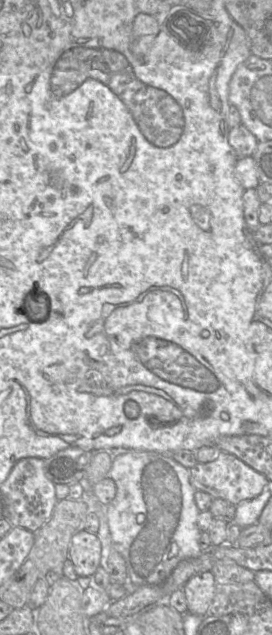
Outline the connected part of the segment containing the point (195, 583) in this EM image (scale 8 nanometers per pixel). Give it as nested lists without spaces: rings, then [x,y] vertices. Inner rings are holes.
[[[211,571],[194,575],[183,587],[189,613],[207,616],[208,609],[213,601],[216,590],[216,581]]]

